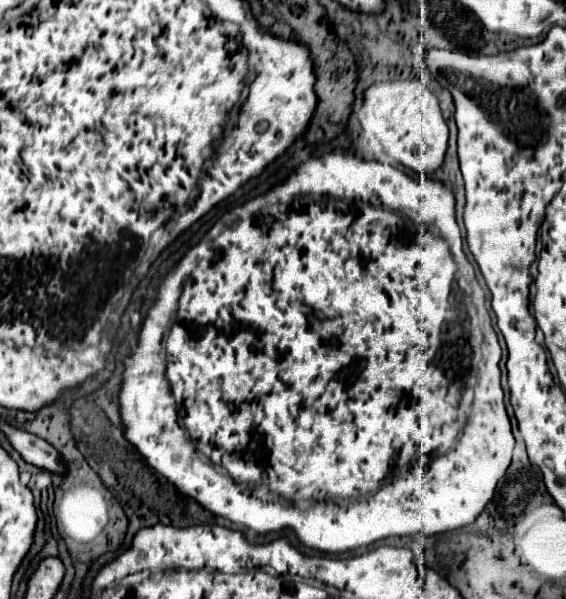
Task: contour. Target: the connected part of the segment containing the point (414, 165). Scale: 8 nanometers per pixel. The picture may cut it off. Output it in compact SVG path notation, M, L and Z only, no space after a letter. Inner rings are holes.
M405 80L405 82L383 82L371 86L365 92L361 120L375 132L375 136L383 144L383 150L397 164L407 166L419 172L421 176L431 176L435 170L443 166L449 128L441 116L437 96L431 90L427 90L421 82Z

